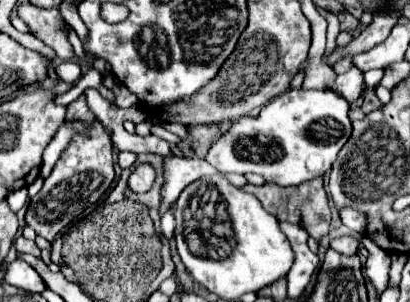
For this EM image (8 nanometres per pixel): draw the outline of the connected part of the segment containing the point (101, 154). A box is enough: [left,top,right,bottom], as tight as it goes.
[25,95,115,241]

